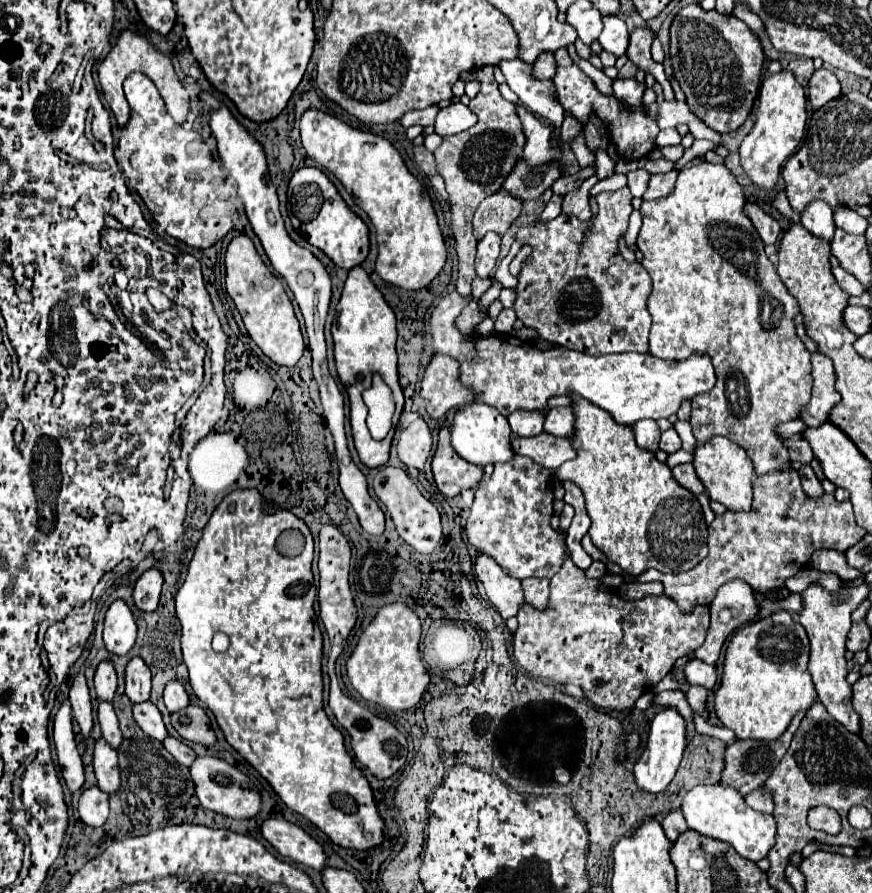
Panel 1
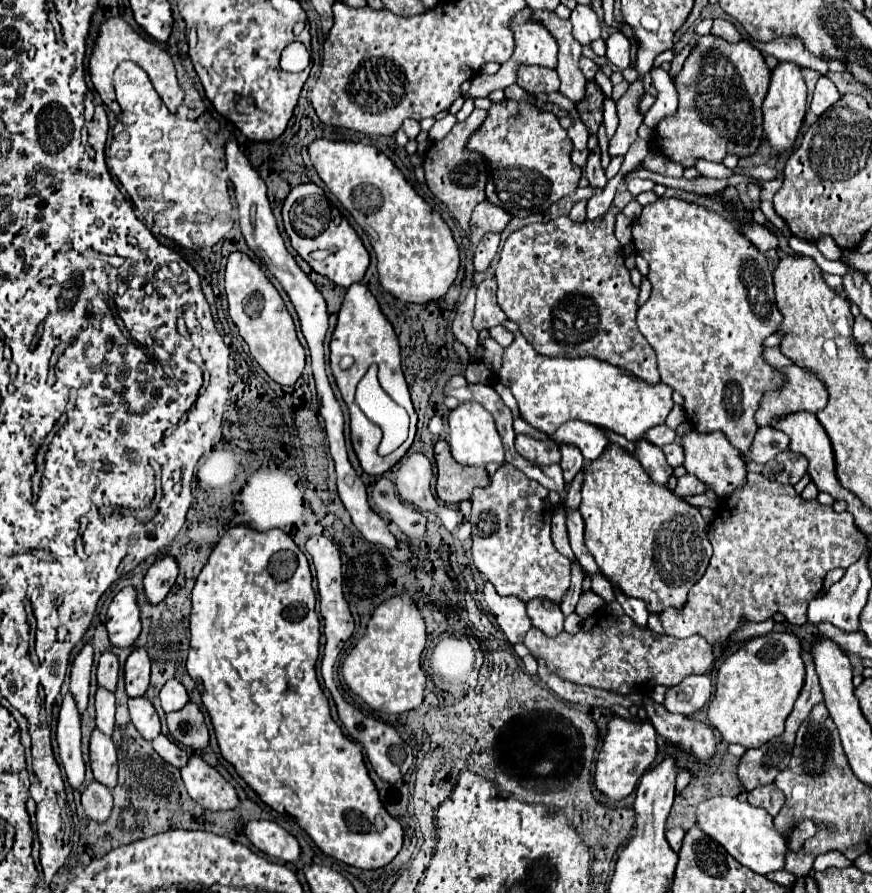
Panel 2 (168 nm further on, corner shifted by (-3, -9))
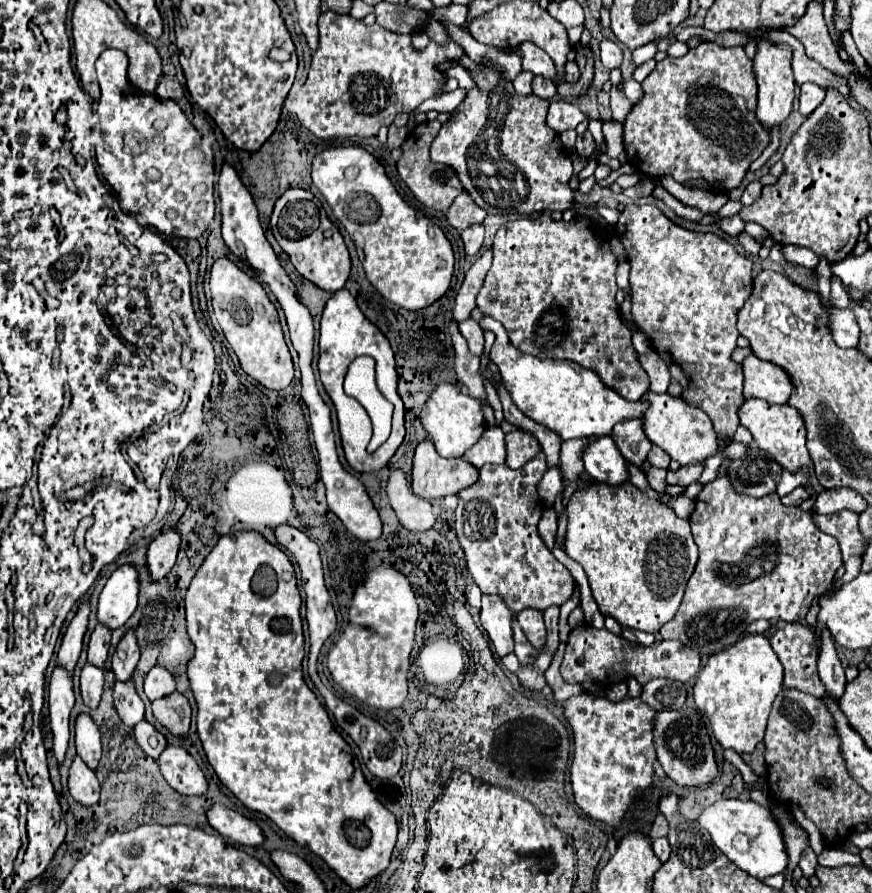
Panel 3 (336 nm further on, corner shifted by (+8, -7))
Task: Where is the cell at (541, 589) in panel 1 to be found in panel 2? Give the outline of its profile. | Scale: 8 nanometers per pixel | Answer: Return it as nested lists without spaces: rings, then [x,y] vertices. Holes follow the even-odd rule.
[[[531,598],[527,602],[527,614],[535,628],[543,630],[547,636],[557,636],[563,630],[563,612],[555,602],[547,602],[545,598]]]

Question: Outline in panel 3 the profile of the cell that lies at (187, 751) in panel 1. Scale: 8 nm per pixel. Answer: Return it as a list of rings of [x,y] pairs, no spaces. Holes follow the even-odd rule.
[[[142,720],[140,724],[136,724],[134,736],[136,736],[138,746],[140,746],[148,756],[152,756],[154,760],[158,760],[158,756],[160,756],[162,750],[166,748],[166,738],[154,728],[154,724],[150,724],[150,722],[146,722],[146,720]]]

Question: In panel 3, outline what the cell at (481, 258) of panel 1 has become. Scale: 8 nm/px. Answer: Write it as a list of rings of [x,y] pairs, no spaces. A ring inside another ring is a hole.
[[[474,224],[474,226],[466,228],[462,232],[462,242],[464,242],[464,248],[466,248],[468,256],[478,254],[478,250],[482,248],[482,242],[484,242],[484,226],[482,224]]]

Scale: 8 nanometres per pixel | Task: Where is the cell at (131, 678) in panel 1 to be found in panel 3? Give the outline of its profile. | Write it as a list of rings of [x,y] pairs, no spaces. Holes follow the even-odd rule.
[[[130,628],[122,636],[122,640],[120,640],[120,644],[112,656],[112,670],[114,670],[116,678],[128,680],[132,676],[136,664],[138,664],[138,658],[140,658],[140,650],[136,644],[136,634],[134,634],[134,628]]]

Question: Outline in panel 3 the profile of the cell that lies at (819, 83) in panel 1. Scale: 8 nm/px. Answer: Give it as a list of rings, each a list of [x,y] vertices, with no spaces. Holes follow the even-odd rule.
[[[812,82],[802,84],[800,86],[800,112],[804,116],[810,116],[814,112],[814,108],[818,108],[818,104],[824,100],[824,96],[826,96],[826,92],[820,86],[816,86]]]

